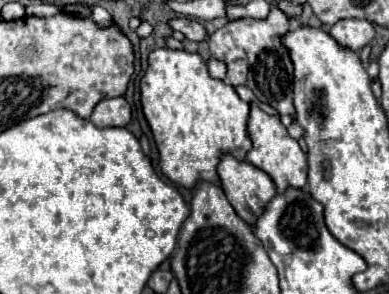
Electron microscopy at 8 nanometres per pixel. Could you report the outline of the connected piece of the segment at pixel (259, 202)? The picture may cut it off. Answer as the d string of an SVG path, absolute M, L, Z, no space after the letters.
M230 154L220 158L218 176L226 198L238 216L248 224L252 224L264 212L264 206L276 194L274 182L270 176L266 176L266 172L254 168L246 160L236 160Z

